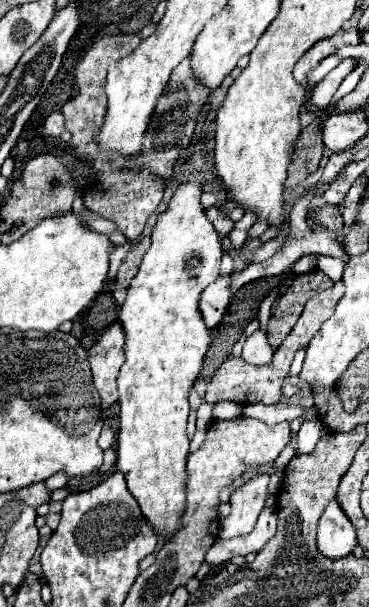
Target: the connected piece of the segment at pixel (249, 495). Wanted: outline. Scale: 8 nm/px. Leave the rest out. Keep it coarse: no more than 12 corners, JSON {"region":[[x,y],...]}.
{"region":[[268,474],[232,492],[222,540],[250,534],[268,498]]}

